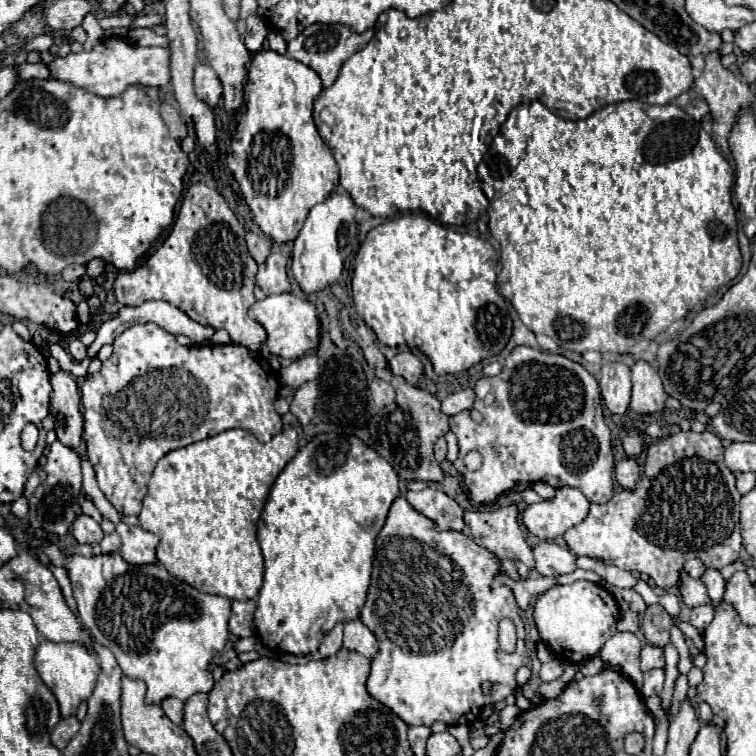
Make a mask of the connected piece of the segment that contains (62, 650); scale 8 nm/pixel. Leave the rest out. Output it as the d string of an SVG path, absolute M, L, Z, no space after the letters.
M47 640L41 642L37 648L35 666L37 666L43 682L53 690L63 718L69 718L69 714L75 714L77 706L89 698L89 694L93 692L93 686L97 682L97 674L101 672L97 656L91 654L85 646L65 644L65 642L55 644L55 642L47 642Z

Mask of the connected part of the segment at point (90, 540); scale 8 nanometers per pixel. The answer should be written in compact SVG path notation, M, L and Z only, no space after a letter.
M79 516L71 526L71 534L79 544L97 544L103 538L101 526L91 516Z

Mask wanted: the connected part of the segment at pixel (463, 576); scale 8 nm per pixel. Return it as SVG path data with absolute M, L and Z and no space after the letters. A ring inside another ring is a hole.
M403 496L395 498L387 522L375 540L373 576L365 608L361 610L361 622L373 630L379 642L379 654L371 660L367 692L391 708L405 724L431 726L441 720L447 726L471 726L485 704L501 702L513 694L517 686L515 672L529 662L529 656L519 606L511 588L491 588L497 574L499 560L489 550L477 546L463 532L437 532L435 524L413 510ZM503 618L511 618L517 626L517 648L511 654L503 652L497 642L497 626ZM483 682L495 684L489 696L481 692Z

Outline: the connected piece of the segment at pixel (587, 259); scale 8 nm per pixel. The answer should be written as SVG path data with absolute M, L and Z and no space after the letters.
M627 100L609 104L581 122L559 118L541 102L519 104L511 110L509 118L501 126L499 136L493 140L481 164L477 166L477 174L481 180L481 188L489 200L489 230L499 240L501 254L519 256L509 258L503 264L501 272L497 274L499 294L513 304L519 318L529 330L533 330L535 334L551 336L553 340L559 342L559 346L567 350L573 352L597 350L601 354L605 352L625 354L639 340L653 340L655 336L665 332L675 320L685 318L685 314L691 308L695 308L699 302L715 294L719 286L733 280L741 270L741 252L737 244L737 218L731 202L733 170L729 162L717 152L713 138L703 130L703 126L675 104L653 106L639 100Z

